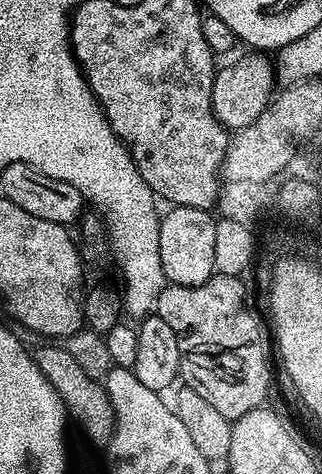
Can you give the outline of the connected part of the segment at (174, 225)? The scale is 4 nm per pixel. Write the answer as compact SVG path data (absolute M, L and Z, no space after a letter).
M173 206L168 212L163 212L158 233L158 257L162 257L162 273L169 284L177 283L187 287L197 287L212 278L216 271L214 265L214 233L217 220L212 219L213 212L203 207Z

